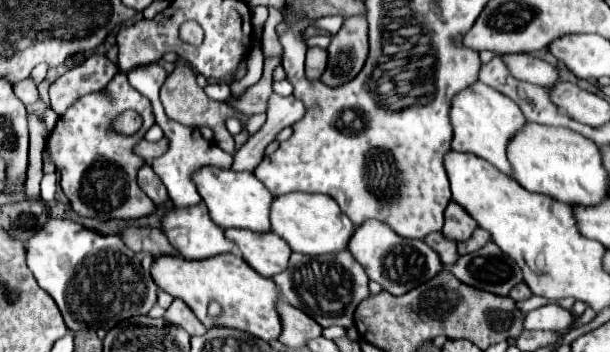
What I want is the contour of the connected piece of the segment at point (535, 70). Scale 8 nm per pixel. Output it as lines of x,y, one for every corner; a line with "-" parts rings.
513,53
501,55
501,59
509,67
511,75
515,75
521,81
529,81
539,87
553,87
559,81
557,69
539,57
527,53

